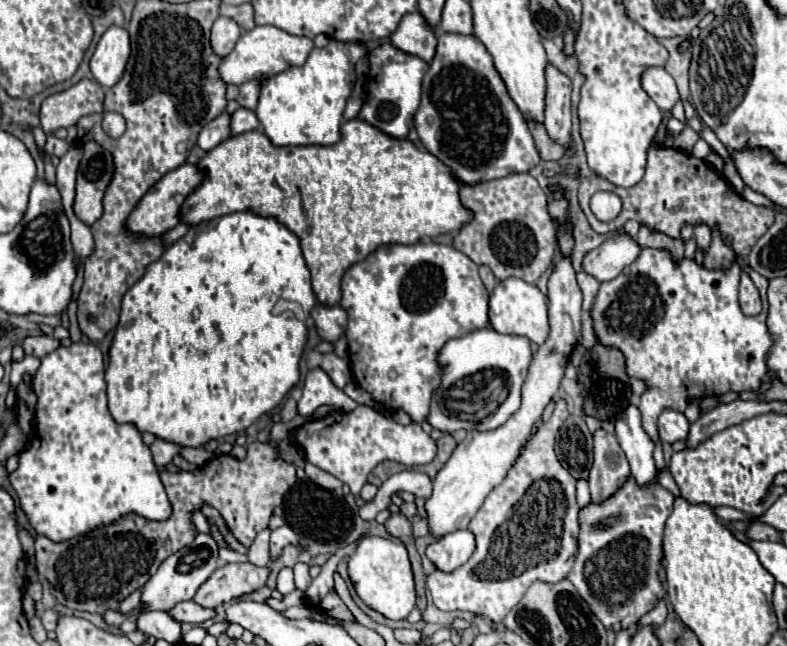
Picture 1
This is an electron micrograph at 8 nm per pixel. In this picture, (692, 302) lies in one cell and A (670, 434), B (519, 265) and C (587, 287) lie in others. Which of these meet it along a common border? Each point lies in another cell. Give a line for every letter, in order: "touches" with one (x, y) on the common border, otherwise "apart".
A: touches (660, 415)
B: apart
C: touches (594, 298)

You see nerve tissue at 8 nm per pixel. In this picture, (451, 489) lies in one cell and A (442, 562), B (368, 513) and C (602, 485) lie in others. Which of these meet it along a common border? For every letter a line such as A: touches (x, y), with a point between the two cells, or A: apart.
A: touches (453, 531)
B: touches (432, 489)
C: apart

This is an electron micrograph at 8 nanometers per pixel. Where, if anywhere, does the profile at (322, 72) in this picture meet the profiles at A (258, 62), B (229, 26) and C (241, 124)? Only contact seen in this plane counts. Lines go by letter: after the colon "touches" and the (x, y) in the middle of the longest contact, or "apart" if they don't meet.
A: touches (289, 67)
B: apart
C: touches (258, 119)

